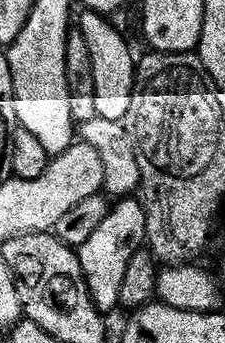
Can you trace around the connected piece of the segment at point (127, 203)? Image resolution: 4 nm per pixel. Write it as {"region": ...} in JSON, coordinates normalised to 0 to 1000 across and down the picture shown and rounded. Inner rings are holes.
{"region":[[[564,574],[480,612],[467,644],[378,703],[378,714],[342,723],[351,770],[369,787],[369,813],[387,822],[387,851],[422,880],[422,898],[449,913],[480,913],[533,892],[538,819],[556,819],[556,784],[640,717],[653,694],[653,627],[636,618],[631,589],[600,574]]]}

